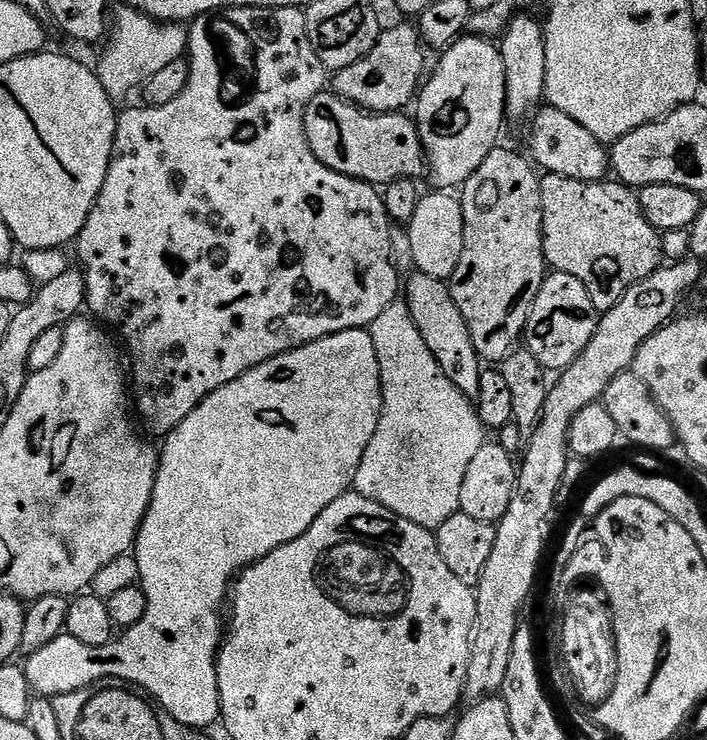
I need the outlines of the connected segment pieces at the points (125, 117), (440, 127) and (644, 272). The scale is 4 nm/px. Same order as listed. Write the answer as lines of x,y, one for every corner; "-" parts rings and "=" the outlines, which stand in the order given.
222,8
219,12
208,12
204,16
197,16
195,20
191,21
188,28
186,59
190,66
190,82
186,82
186,90
182,90
182,94
178,94
178,98
174,98
174,102
166,102
166,106
158,106
157,108
139,106
140,108
132,108
129,112
121,111
119,113
106,182
102,186
102,190
86,218
83,230
80,231
80,235
74,241
74,249
76,248
77,254
80,255
78,264
84,273
84,281
86,282
86,294
88,295
86,301
87,311
101,325
107,326
117,337
120,335
124,339
125,349
123,348
123,351
126,353
126,356
126,351
128,351
128,356
132,359
130,392
134,397
134,412
138,420
138,415
140,415
141,422
157,438
163,438
169,432
174,431
186,418
186,414
193,412
205,398
210,394
214,394
214,390
218,390
218,386
226,386
226,382
234,382
234,378
238,378
238,374
246,374
246,370
250,370
278,354
300,348
303,344
309,344
323,336
338,334
342,330
350,330
351,328
368,328
374,322
374,318
378,318
378,314
382,314
382,310
386,310
386,306
394,303
402,288
401,277
397,273
392,261
392,255
390,254
390,234
392,233
393,225
388,219
388,211
384,205
383,195
373,185
367,184
364,180
355,180
346,174
338,174
334,170
330,170
330,166
323,164
310,150
310,142
306,142
303,119
299,115
288,116
288,100
307,102
316,97
320,92
325,91
326,88
326,76
324,80
326,69
324,63
318,58
314,46
308,40
305,13
299,8
=
465,34
458,40
453,40
439,53
440,61
436,64
436,69
431,69
430,75
423,81
422,87
418,93
418,99
415,101
414,119
416,121
416,129
420,135
420,141
424,147
424,158
426,161
427,179
432,179
431,187
436,190
456,190
468,181
470,174
474,174
474,170
478,170
478,166
482,166
482,162
486,162
486,158
501,143
500,131
506,123
505,102
506,102
506,73
503,66
503,58
499,47
491,39
477,36
475,34
=
551,174
540,176
547,267
574,274
586,286
586,294
590,294
590,302
594,302
600,314
609,312
630,286
654,274
662,264
662,236
646,222
639,195
626,184
608,183
604,180
578,182

